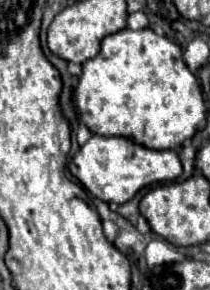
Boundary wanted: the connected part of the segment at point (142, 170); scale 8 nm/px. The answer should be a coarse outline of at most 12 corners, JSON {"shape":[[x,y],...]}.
{"shape":[[92,135],[68,169],[94,197],[126,203],[182,175],[174,151]]}

